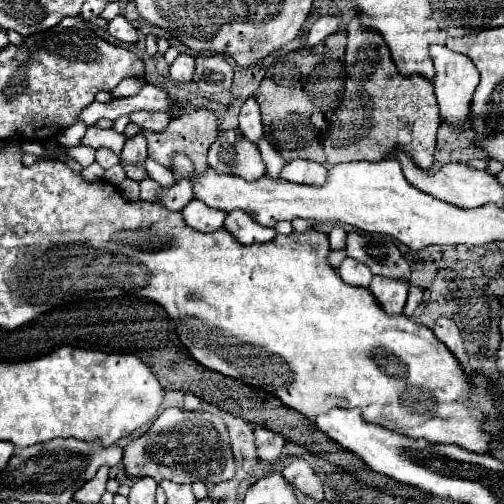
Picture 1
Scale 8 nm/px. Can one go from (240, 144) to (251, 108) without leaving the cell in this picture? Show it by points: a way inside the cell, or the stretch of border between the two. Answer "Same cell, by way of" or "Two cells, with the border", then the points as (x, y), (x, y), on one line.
Two cells, with the border (239, 129), (241, 131), (241, 134), (246, 135), (246, 137), (248, 137), (248, 139), (250, 139), (252, 143), (257, 144)

